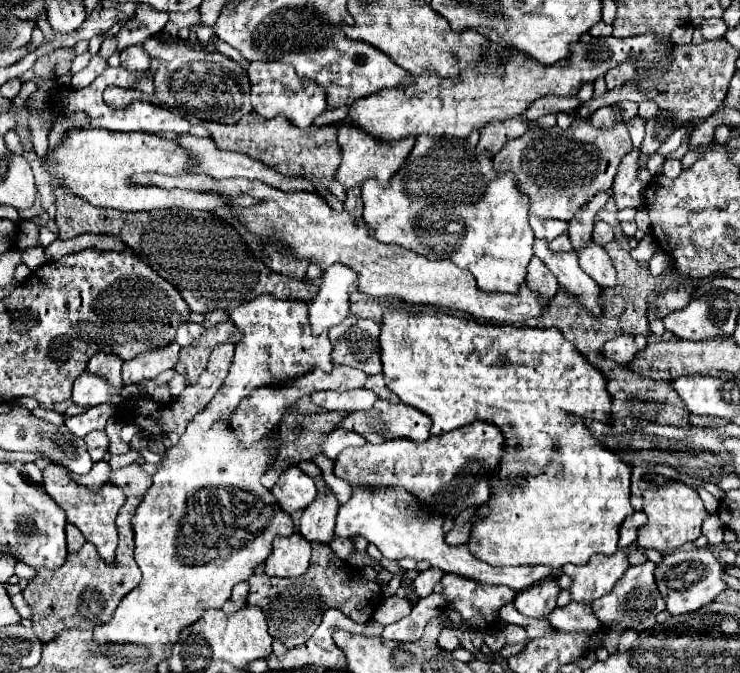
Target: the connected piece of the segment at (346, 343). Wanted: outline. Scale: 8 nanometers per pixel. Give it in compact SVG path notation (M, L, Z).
M361 319L361 333L341 337L335 345L331 359L339 365L349 365L365 371L367 375L381 373L381 325L371 319Z

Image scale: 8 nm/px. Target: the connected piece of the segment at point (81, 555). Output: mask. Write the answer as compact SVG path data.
M131 463L123 469L117 469L111 473L111 483L123 489L127 495L125 505L121 507L116 518L118 531L117 565L107 565L99 555L95 545L85 543L79 553L67 555L65 563L55 569L41 569L37 575L29 581L29 585L23 589L25 603L33 611L33 631L37 637L47 643L53 637L57 637L65 629L93 629L97 625L107 623L113 617L113 611L117 609L119 601L133 591L141 581L141 571L134 559L134 533L131 529L131 517L141 503L141 497L145 495L147 487L151 485L151 477L137 465Z

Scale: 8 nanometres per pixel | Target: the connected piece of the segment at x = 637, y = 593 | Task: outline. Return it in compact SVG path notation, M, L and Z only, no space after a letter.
M651 561L637 565L637 567L629 567L625 571L625 575L615 583L611 593L593 601L593 613L603 627L615 629L621 633L627 629L641 633L641 631L649 631L655 627L655 623L657 623L655 617L665 609L665 601L657 591L657 585L653 579L653 569L655 569L655 563L651 563Z

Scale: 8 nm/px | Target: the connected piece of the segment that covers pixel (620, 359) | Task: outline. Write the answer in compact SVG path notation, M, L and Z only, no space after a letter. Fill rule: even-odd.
M615 337L615 339L607 341L607 343L599 349L599 353L601 353L603 357L613 359L613 361L619 363L619 365L629 363L629 361L635 357L635 351L637 351L637 347L635 347L635 339L633 339L633 337Z

